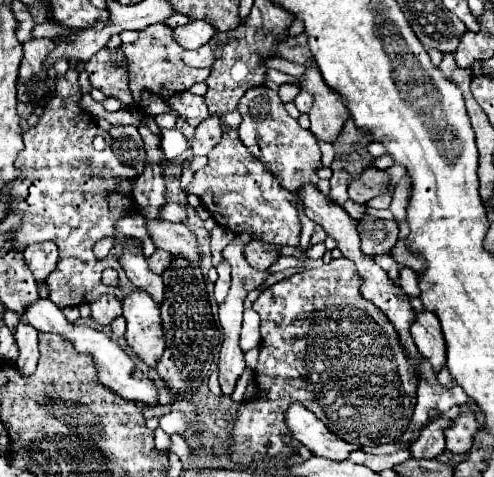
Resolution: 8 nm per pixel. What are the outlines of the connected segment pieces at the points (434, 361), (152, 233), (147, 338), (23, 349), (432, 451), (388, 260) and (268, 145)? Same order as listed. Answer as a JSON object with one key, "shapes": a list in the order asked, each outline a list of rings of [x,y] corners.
{"shapes":[[[[416,312],[416,318],[410,326],[414,344],[422,356],[426,356],[436,372],[444,366],[444,340],[440,340],[440,322],[434,312]]],[[[146,218],[146,230],[156,248],[162,248],[174,256],[188,256],[188,260],[198,264],[198,242],[184,224],[162,218]]],[[[134,288],[122,300],[122,314],[128,322],[126,340],[136,350],[136,354],[150,364],[156,366],[156,360],[164,352],[164,334],[162,334],[162,320],[158,316],[160,308],[152,300],[152,296],[142,290]]],[[[22,320],[16,326],[16,344],[20,348],[20,356],[16,364],[22,368],[24,374],[32,374],[36,370],[38,362],[38,330],[30,328]]],[[[446,416],[430,422],[426,428],[422,428],[418,440],[410,446],[410,454],[414,458],[436,458],[440,452],[444,452],[444,434],[442,428],[448,422]]],[[[390,254],[377,255],[374,257],[374,261],[390,274],[392,280],[398,280],[398,262]]],[[[270,86],[250,88],[240,98],[238,112],[242,114],[242,124],[238,128],[240,140],[248,144],[248,150],[252,152],[252,156],[256,156],[276,176],[276,180],[284,184],[284,188],[290,188],[290,192],[296,192],[298,186],[304,182],[312,182],[312,184],[318,182],[316,168],[322,162],[320,162],[320,150],[316,144],[316,138],[284,110],[278,90]]]]}

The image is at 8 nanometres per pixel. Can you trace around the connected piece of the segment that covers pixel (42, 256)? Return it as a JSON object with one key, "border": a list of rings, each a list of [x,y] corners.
{"border":[[[38,242],[24,250],[26,266],[32,270],[34,278],[38,282],[44,282],[56,268],[58,260],[58,248],[54,242]]]}

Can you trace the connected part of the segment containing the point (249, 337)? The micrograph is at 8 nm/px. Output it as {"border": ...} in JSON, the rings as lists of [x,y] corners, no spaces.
{"border":[[[244,310],[244,322],[242,322],[242,338],[240,348],[246,352],[248,348],[254,348],[260,342],[260,316],[252,310]]]}

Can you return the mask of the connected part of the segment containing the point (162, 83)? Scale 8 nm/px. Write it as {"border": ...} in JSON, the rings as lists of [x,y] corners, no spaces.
{"border":[[[160,22],[140,30],[140,36],[132,44],[120,44],[118,48],[102,48],[92,56],[92,64],[86,64],[84,70],[90,76],[90,84],[96,90],[102,90],[106,98],[114,98],[122,108],[134,108],[142,100],[142,92],[162,98],[164,102],[176,92],[188,90],[196,82],[204,82],[210,74],[210,68],[190,68],[184,64],[184,48],[176,44],[170,36],[170,28]]]}

